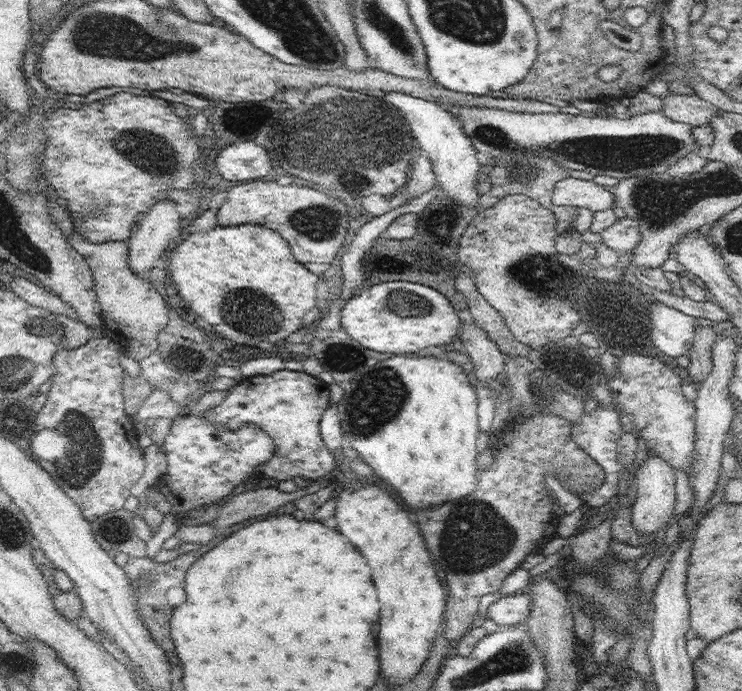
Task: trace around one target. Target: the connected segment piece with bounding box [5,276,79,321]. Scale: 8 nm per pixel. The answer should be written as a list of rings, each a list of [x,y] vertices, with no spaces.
[[[12,276],[12,280],[5,285],[12,289],[20,298],[28,304],[44,308],[54,315],[63,315],[71,320],[78,321],[77,311],[72,305],[66,304],[60,296],[50,290],[46,290],[40,283],[34,283],[20,276]]]

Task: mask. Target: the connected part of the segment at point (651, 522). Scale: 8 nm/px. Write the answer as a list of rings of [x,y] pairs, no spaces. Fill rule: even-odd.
[[[650,454],[649,458],[636,467],[634,475],[638,496],[636,496],[636,501],[628,512],[632,518],[632,526],[640,534],[655,534],[660,528],[664,528],[671,519],[672,512],[674,512],[674,504],[676,504],[674,491],[676,477],[674,476],[674,472],[675,469],[663,458],[654,454]]]

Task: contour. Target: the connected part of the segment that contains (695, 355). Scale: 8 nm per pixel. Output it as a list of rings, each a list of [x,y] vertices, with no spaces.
[[[697,325],[696,339],[693,343],[693,348],[689,358],[691,360],[690,367],[687,368],[692,382],[689,383],[692,387],[697,388],[708,377],[712,371],[714,358],[712,358],[711,347],[717,340],[719,329],[712,327],[703,328]]]

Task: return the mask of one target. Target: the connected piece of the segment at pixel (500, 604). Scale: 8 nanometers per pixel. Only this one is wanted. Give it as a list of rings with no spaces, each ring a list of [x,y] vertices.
[[[525,591],[506,595],[488,607],[487,618],[491,618],[499,627],[516,625],[520,621],[527,620],[530,605],[532,605],[532,598]]]

